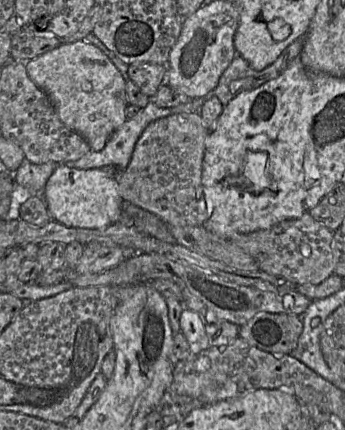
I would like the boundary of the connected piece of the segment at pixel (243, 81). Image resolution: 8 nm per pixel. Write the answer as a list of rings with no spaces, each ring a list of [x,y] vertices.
[[[298,38],[288,45],[278,58],[266,68],[257,71],[240,55],[231,61],[219,78],[212,91],[223,106],[227,105],[238,94],[260,87],[269,80],[278,77],[291,62],[299,57],[303,48],[304,38]]]

